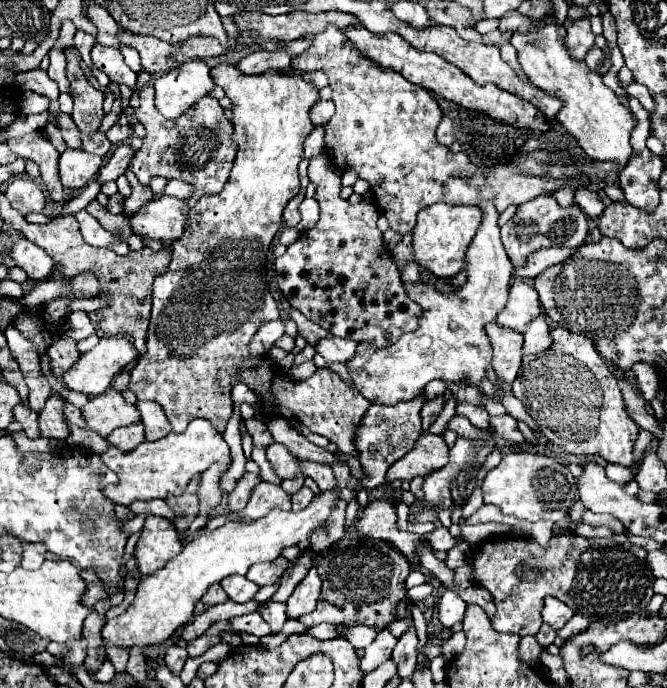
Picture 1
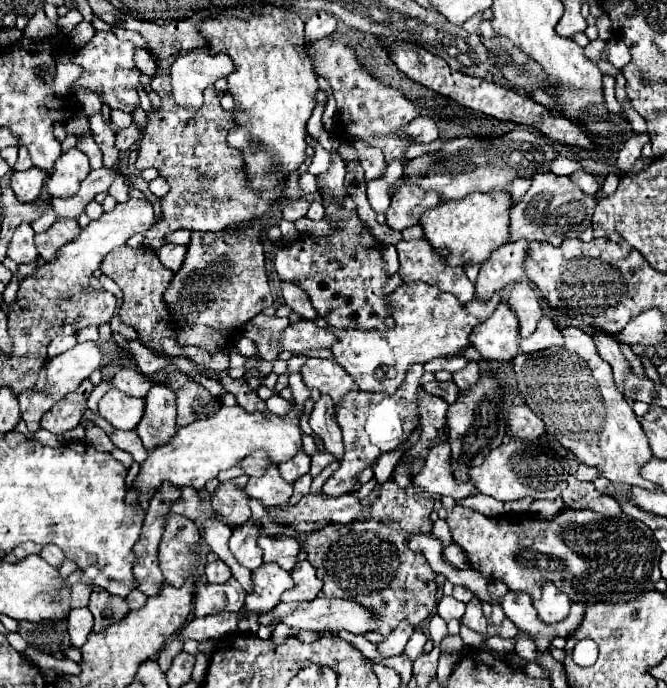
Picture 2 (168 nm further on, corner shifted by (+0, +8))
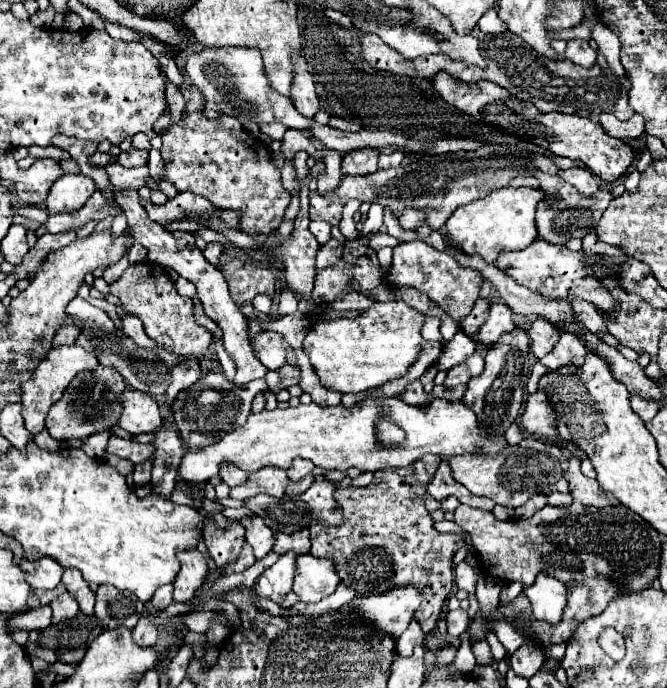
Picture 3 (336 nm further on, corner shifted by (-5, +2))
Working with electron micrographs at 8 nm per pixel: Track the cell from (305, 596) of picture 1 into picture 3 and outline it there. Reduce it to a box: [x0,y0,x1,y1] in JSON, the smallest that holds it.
[294,554,338,602]

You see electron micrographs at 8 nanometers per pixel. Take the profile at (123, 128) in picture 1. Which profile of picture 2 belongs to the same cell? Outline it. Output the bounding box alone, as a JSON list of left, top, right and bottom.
[117,124,141,152]

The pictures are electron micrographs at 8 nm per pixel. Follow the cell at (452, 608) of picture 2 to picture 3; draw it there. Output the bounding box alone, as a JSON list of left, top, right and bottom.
[446,608,470,638]

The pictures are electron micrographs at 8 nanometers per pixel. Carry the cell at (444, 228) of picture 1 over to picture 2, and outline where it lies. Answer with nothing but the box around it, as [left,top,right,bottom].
[423,190,513,266]

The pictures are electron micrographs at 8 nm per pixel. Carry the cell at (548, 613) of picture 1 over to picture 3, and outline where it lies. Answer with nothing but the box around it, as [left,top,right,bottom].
[524,574,566,624]

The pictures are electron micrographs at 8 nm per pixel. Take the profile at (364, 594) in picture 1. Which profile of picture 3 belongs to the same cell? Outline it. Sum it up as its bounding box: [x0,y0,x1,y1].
[310,454,464,634]

